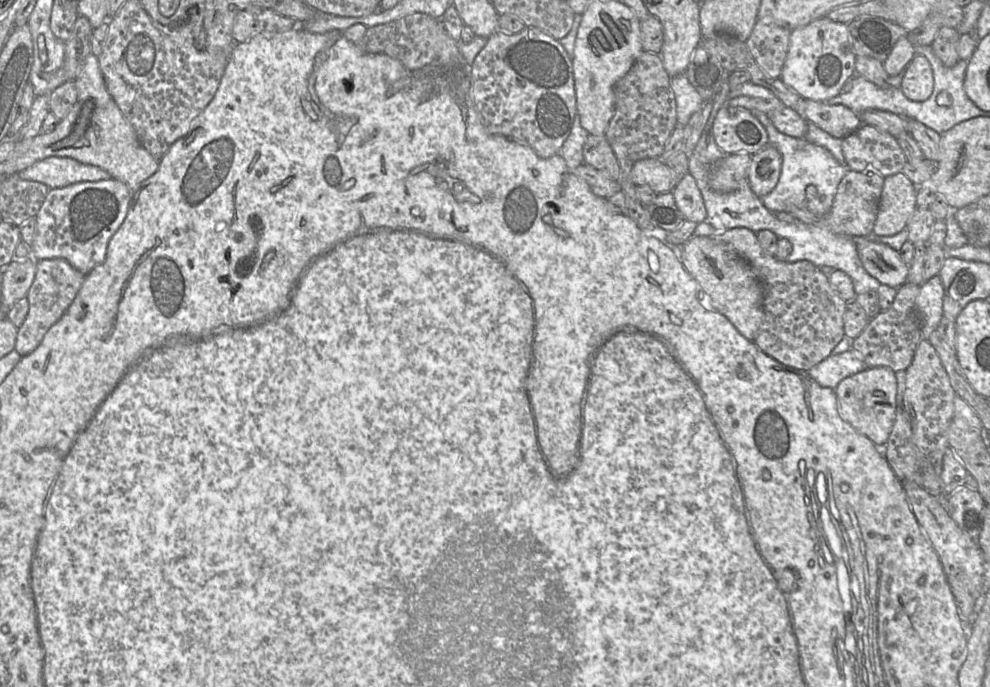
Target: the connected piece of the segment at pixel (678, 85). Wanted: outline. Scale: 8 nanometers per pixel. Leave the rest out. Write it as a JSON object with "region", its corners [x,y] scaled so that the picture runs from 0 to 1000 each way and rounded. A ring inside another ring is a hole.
{"region":[[[692,108],[678,112],[677,122],[682,138],[685,180],[692,183],[701,164],[709,160],[711,147]]]}

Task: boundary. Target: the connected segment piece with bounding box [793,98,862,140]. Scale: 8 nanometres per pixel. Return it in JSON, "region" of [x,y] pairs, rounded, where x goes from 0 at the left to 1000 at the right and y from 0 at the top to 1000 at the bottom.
{"region":[[[808,143],[801,159],[815,178],[820,178],[839,198],[852,202],[868,188],[871,178],[867,167],[853,153],[835,153]]]}

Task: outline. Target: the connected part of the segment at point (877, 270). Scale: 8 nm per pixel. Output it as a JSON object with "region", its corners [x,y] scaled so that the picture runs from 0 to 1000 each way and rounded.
{"region":[[[864,352],[866,367],[873,392],[889,413],[897,415],[901,419],[907,419],[916,410],[918,387],[910,377],[908,365],[903,364],[896,355],[888,352]]]}

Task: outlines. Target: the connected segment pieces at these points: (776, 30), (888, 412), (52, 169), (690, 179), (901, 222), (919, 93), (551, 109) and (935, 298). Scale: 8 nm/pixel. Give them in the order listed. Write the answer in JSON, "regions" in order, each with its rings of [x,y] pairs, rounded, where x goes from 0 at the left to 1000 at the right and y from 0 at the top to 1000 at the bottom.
{"regions":[[[[767,28],[753,60],[767,98],[778,112],[788,114],[797,73],[799,44],[775,36]]],[[[897,534],[875,536],[852,552],[842,566],[842,571],[849,608],[884,649],[893,651],[901,627],[906,600],[906,553],[904,541]]],[[[58,227],[39,233],[18,253],[22,261],[41,265],[51,275],[112,259],[100,243],[82,237],[73,230]]],[[[697,252],[687,261],[679,281],[692,320],[702,325],[713,322],[714,307],[711,291],[702,259]]],[[[912,250],[894,258],[882,338],[887,344],[910,338],[925,303],[925,272],[921,263]]],[[[924,79],[913,102],[909,130],[921,147],[931,148],[942,135],[943,112],[938,89]]],[[[535,39],[521,49],[504,42],[491,57],[475,106],[474,150],[494,194],[533,213],[546,230],[566,224],[583,167],[583,150],[578,87],[564,58]]],[[[948,399],[929,415],[924,447],[933,492],[937,492],[937,488],[946,479],[952,463],[953,425]]]]}

